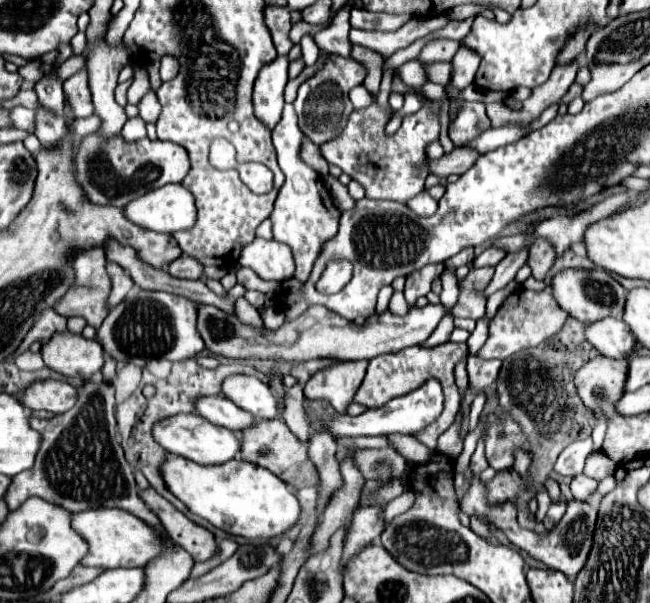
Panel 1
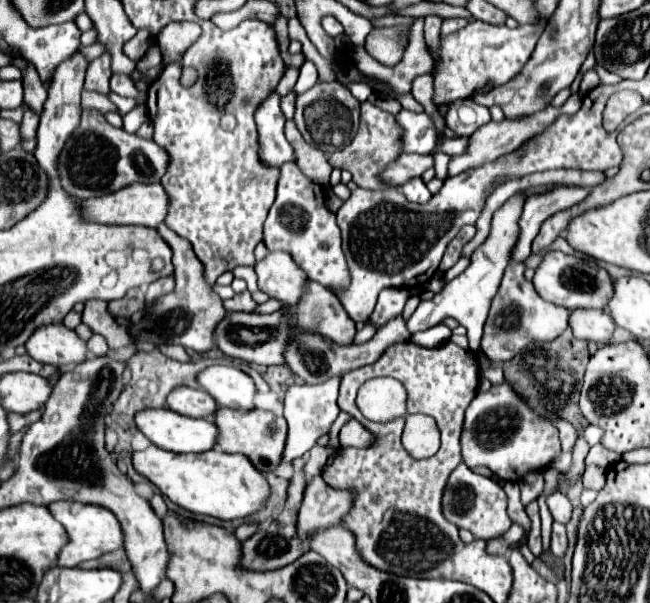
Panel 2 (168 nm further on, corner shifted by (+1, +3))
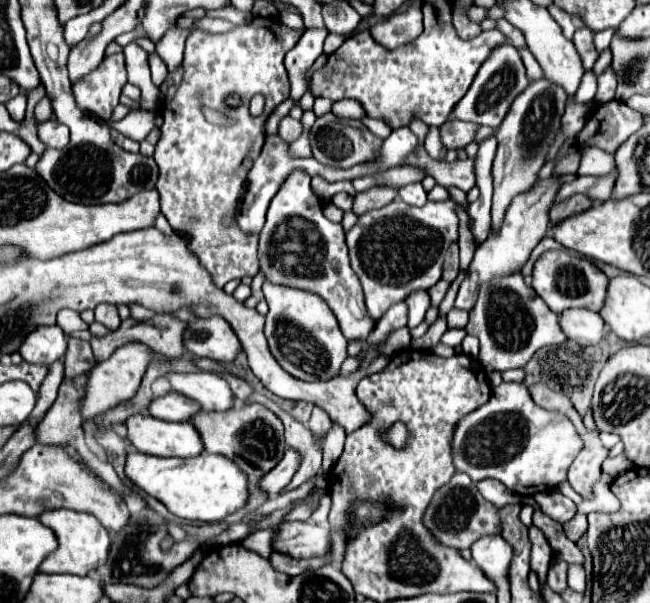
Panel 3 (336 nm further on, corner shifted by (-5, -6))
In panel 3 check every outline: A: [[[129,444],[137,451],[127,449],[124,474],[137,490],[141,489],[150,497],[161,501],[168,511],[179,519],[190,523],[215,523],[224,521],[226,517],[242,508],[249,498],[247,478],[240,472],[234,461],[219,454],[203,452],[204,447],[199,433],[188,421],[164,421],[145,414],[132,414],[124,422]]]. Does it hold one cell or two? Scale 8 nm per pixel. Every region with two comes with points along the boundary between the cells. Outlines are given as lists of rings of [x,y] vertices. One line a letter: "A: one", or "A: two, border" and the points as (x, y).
A: two, border (137, 451), (155, 456), (181, 457), (195, 456), (202, 452)

